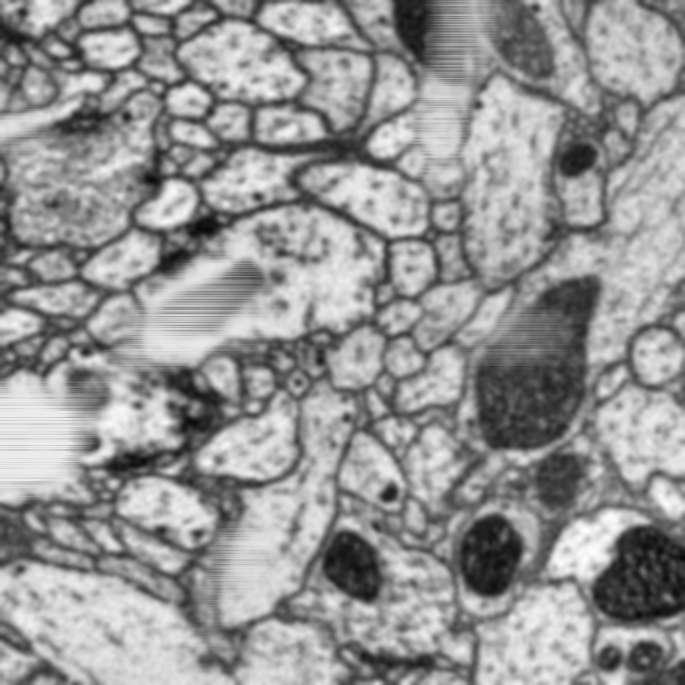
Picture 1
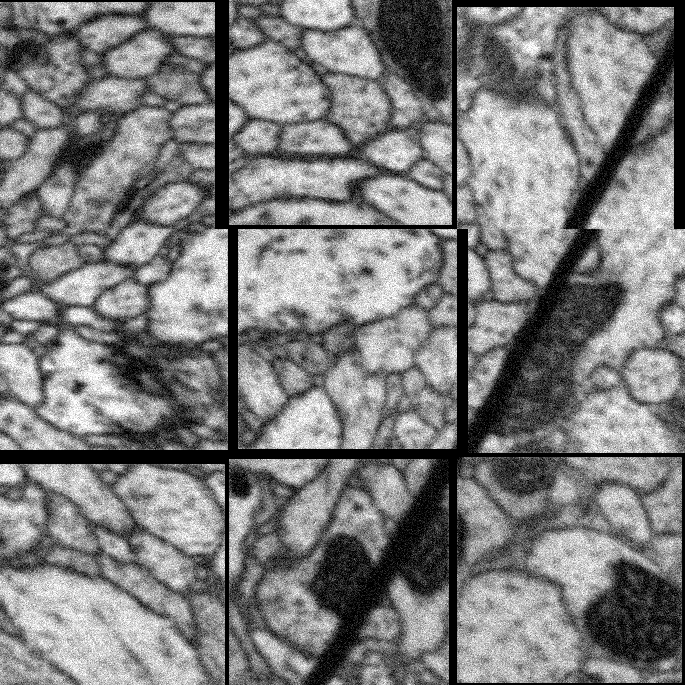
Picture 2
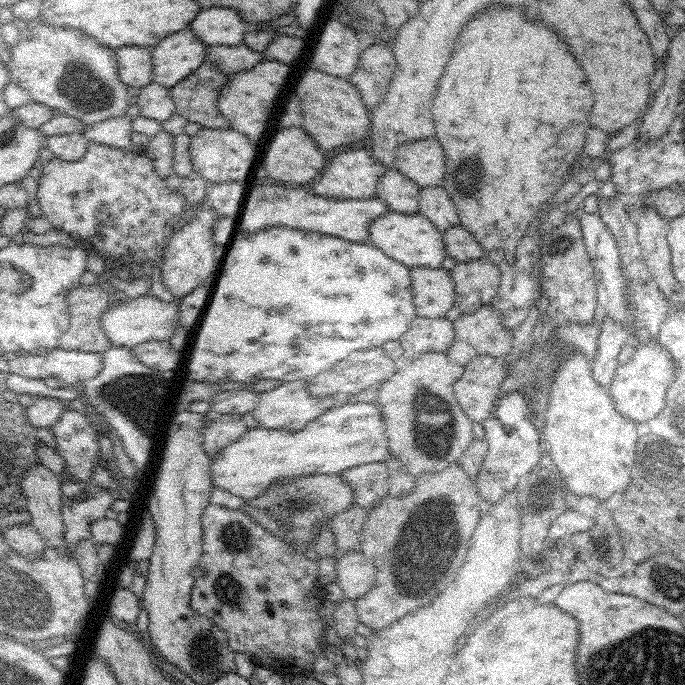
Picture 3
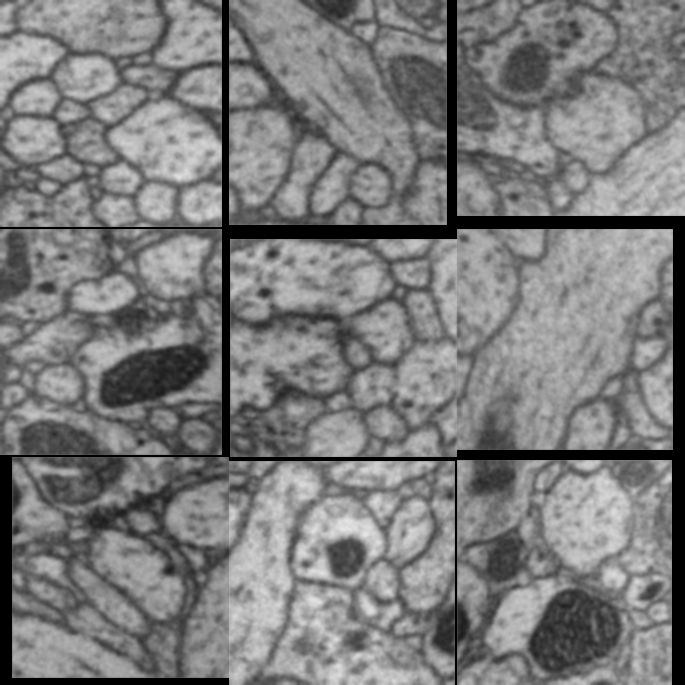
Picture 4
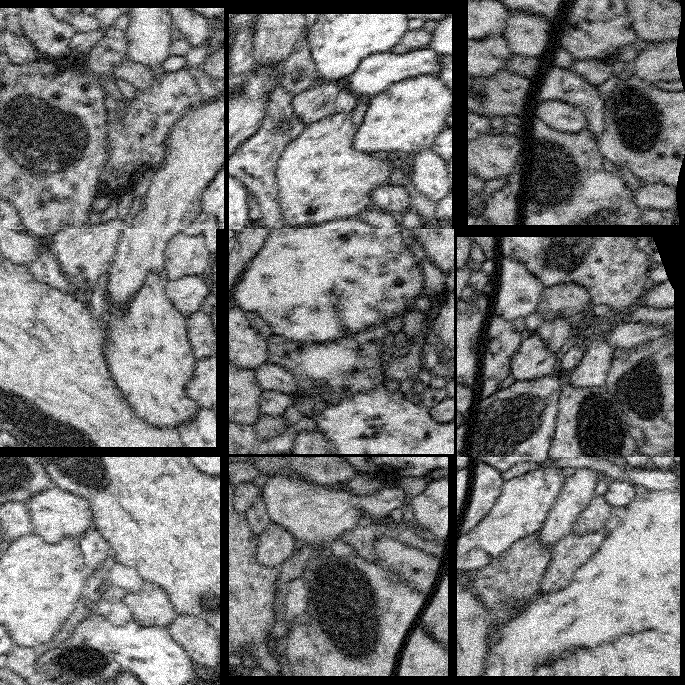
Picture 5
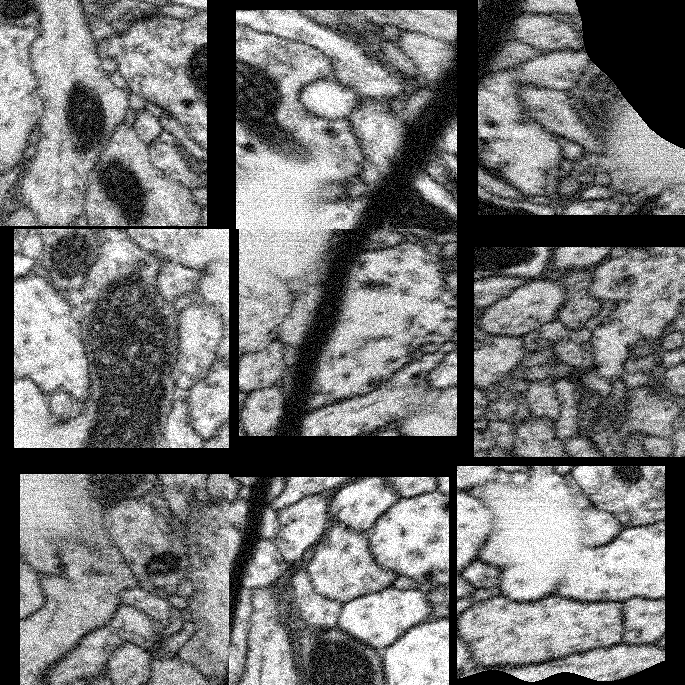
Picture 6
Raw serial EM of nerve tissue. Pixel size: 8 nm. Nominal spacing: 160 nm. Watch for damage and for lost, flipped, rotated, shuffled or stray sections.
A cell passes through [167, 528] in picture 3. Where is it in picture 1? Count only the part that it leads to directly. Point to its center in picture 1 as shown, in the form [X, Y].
[222, 372]

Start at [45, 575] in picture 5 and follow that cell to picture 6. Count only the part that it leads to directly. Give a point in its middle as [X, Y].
[27, 325]

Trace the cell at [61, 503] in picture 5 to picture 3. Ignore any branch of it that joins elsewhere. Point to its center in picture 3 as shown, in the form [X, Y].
[639, 390]

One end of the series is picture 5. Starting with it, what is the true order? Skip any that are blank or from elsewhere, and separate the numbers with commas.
5, 4, 1, 2, 6, 3

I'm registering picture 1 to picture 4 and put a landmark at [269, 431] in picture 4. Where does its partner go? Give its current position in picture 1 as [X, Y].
[304, 351]

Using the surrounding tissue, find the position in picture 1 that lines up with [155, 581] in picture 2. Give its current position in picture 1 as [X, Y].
[160, 579]

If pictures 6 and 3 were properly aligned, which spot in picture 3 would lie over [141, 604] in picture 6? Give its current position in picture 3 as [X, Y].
[601, 197]

